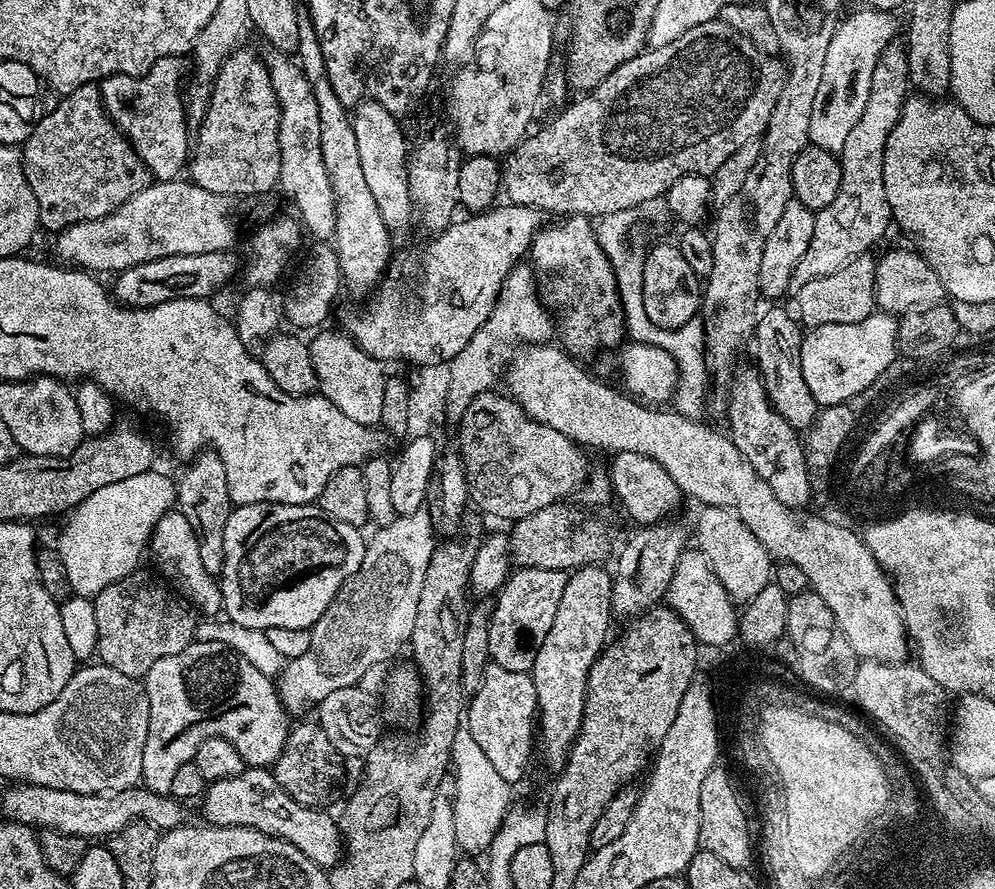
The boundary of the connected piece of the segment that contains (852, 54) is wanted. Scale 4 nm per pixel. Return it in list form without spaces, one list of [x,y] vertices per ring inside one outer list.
[[[862,6],[862,9],[852,13],[850,16],[845,15],[839,24],[837,24],[834,38],[830,40],[830,44],[826,47],[824,51],[824,60],[822,66],[822,75],[821,75],[821,85],[818,86],[818,90],[815,91],[814,96],[814,107],[811,111],[810,116],[810,134],[809,141],[818,148],[824,148],[828,152],[839,153],[842,146],[845,145],[847,135],[850,134],[852,130],[854,130],[854,125],[858,123],[858,119],[862,118],[862,113],[864,108],[866,108],[866,103],[868,101],[868,96],[870,95],[870,88],[872,86],[872,74],[874,74],[874,70],[876,70],[877,64],[880,63],[880,59],[885,53],[885,51],[891,47],[891,44],[897,39],[898,34],[893,32],[892,24],[898,20],[897,15],[893,11],[886,10],[877,10],[877,8]]]

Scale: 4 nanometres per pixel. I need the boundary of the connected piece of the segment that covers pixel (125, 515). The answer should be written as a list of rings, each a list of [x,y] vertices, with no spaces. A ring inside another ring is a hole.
[[[159,470],[134,474],[134,478],[122,478],[122,482],[114,482],[111,486],[102,486],[102,490],[94,490],[90,498],[86,498],[67,517],[68,525],[60,532],[60,541],[55,541],[55,548],[60,551],[62,562],[66,566],[66,578],[70,578],[73,593],[89,598],[96,597],[102,589],[126,578],[131,572],[141,567],[140,555],[149,547],[152,531],[162,518],[175,505],[176,484]]]

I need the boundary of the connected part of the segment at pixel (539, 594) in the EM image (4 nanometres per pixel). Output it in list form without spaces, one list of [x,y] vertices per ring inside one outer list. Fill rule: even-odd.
[[[517,567],[509,575],[494,600],[490,618],[490,660],[506,670],[531,673],[536,648],[542,646],[546,630],[558,614],[558,602],[562,602],[562,590],[566,590],[569,573],[565,570]]]

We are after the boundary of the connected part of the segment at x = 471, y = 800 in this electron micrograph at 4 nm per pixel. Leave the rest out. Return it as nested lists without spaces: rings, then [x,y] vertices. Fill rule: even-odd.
[[[460,748],[460,756],[452,756],[451,767],[454,769],[458,764],[460,766],[454,770],[457,794],[453,802],[457,842],[465,853],[484,854],[491,846],[495,832],[498,831],[504,815],[513,803],[514,788],[505,780],[500,780],[494,768],[480,768],[484,760],[476,760],[476,752],[464,752],[464,748]],[[472,764],[476,764],[476,768],[472,768]],[[472,772],[476,772],[476,780],[472,780]]]

